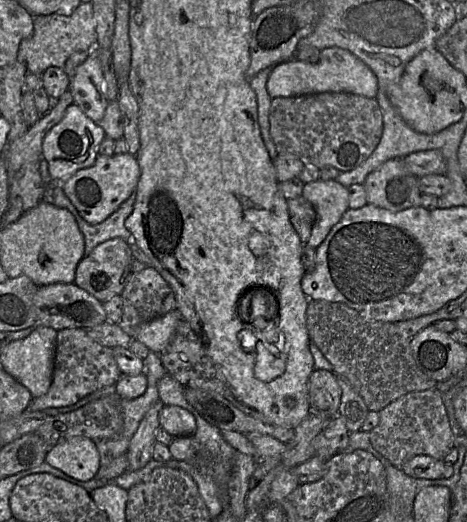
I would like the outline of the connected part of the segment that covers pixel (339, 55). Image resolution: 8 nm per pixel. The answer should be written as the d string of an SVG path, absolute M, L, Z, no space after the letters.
M329 47L320 50L317 63L308 63L293 57L276 65L269 75L267 91L272 99L325 92L344 92L375 98L378 80L374 72L350 51L340 47Z

